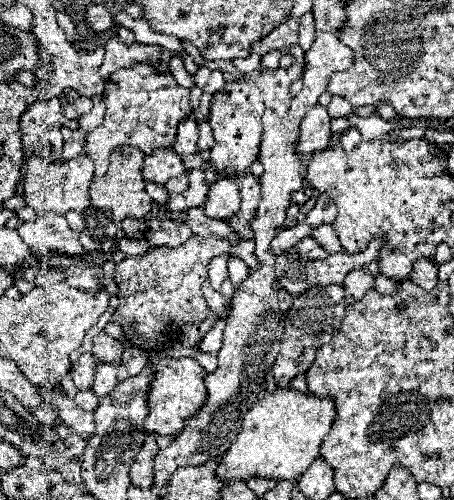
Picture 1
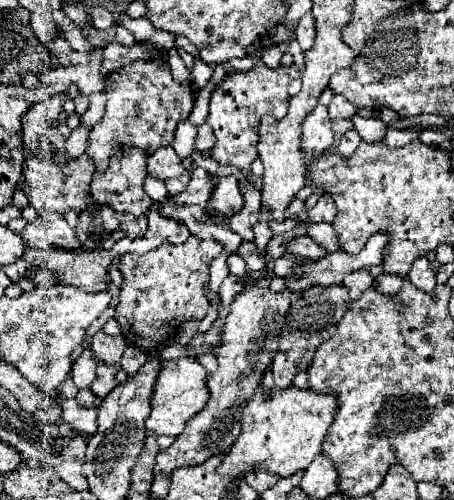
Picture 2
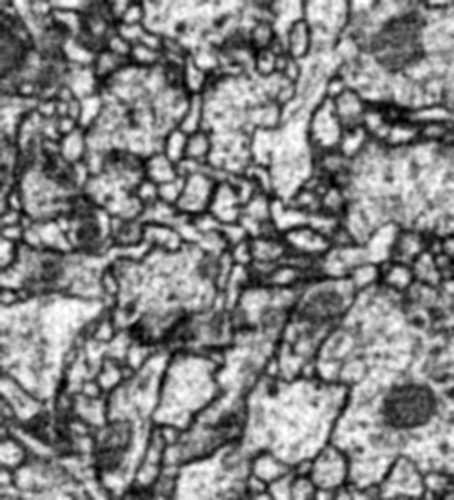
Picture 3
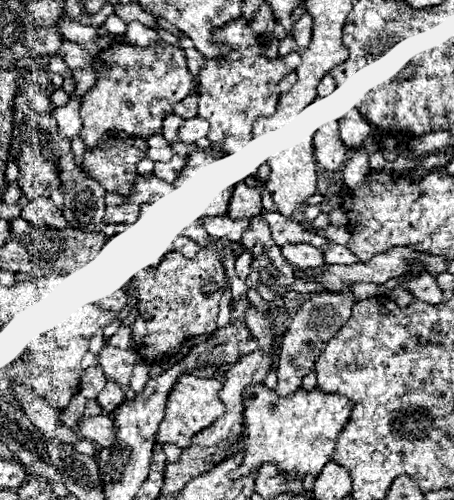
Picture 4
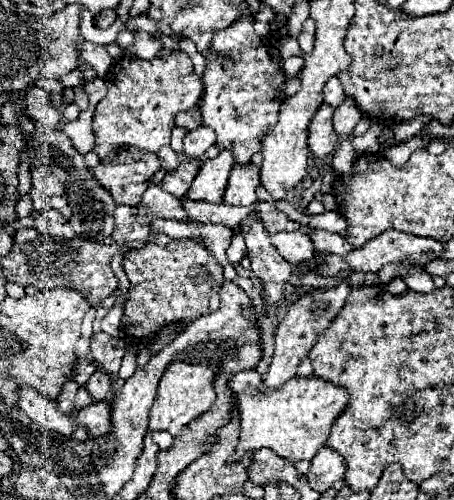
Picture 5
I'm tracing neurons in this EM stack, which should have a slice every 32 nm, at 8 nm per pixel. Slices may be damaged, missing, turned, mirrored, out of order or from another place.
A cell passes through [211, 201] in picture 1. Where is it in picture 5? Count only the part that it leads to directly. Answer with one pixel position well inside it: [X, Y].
[246, 178]

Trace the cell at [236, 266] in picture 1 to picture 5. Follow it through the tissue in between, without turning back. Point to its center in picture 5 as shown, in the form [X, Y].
[237, 251]

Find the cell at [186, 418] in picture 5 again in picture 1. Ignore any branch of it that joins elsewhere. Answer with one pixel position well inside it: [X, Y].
[179, 391]

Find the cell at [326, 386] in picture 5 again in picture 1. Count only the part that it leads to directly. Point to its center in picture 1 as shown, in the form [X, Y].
[281, 437]

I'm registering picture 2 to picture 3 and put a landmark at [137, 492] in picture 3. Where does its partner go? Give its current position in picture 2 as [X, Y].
[131, 499]

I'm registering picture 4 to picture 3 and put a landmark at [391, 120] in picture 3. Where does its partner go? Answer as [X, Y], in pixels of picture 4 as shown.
[398, 145]

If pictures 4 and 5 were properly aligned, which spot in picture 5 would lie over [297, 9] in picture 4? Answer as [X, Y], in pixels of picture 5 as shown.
[300, 13]

